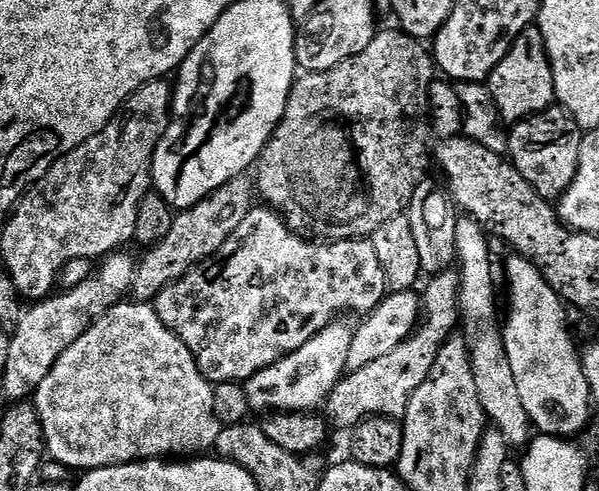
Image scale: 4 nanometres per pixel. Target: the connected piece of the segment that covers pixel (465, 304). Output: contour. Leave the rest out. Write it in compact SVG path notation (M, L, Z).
M461 217L457 220L455 241L455 263L461 276L460 322L463 324L463 331L465 327L464 334L469 342L469 360L473 363L475 389L479 392L479 401L483 405L488 422L503 433L510 448L524 448L531 439L531 424L527 417L527 409L523 409L523 401L519 401L519 389L515 386L515 373L511 370L511 361L507 361L505 337L499 326L499 319L497 323L497 283L493 280L493 251L489 248L491 239L480 223L468 217Z

